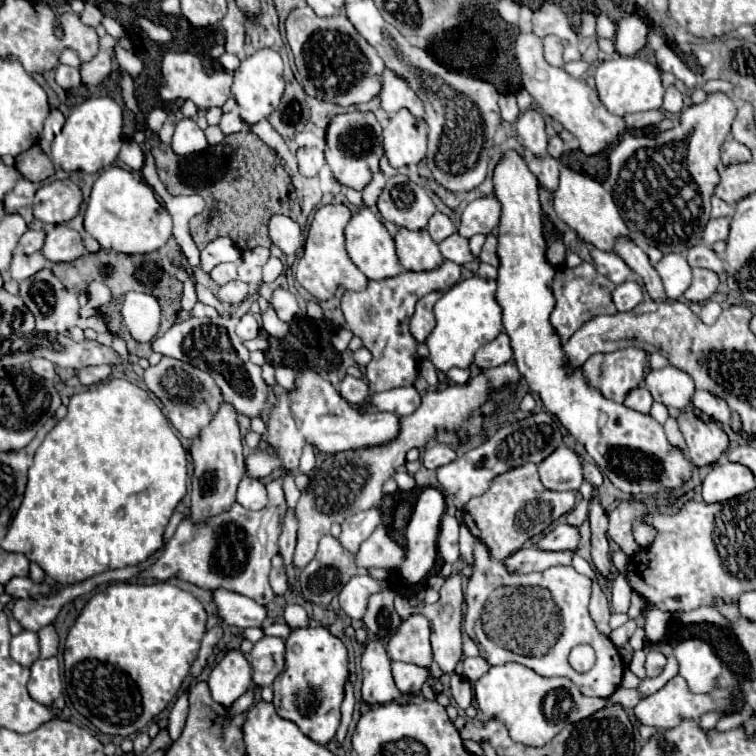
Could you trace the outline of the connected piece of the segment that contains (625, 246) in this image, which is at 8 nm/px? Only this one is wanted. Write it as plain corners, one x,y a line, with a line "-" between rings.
618,237
616,239
616,245
614,245
614,251
626,261
626,265
638,273
644,281
644,287
646,291
650,293
652,299
666,299
664,295
664,287
662,287
662,281
656,273
656,269
652,267
648,255
628,237

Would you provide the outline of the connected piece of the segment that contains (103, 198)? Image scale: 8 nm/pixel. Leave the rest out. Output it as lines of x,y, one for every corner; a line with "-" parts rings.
110,167
100,173
92,187
84,213
84,229
100,243
102,249
114,249
128,255
150,253
160,249
170,239
172,217
144,179
122,167

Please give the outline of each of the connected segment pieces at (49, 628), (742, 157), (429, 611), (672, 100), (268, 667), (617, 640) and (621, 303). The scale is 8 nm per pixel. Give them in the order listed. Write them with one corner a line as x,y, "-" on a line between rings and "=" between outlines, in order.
46,625
38,631
40,639
40,657
52,657
58,653
58,633
54,625
=
726,139
722,149
720,149
720,155
722,155
722,163
728,165
728,163
740,163
740,161
750,161
752,155
750,155
750,149
742,143
738,143
736,139
=
448,577
446,583
442,585
440,589
440,601
434,603
434,605
420,605
420,607
412,607
406,597
396,597
394,601
394,607
396,607
396,613
400,617
412,617
412,615
424,615
428,621
430,621
430,629
432,629
432,653
434,653
434,661
440,665
440,669
444,673
452,673
456,663
460,661
462,657
462,631
460,631
460,625
462,625
462,603
464,603
464,597
462,597
462,587
460,587
460,577
=
670,85
668,89
666,89
666,95
664,95
664,105
662,105
666,111
670,111
670,113
680,113
680,109
684,107
684,101
682,101
682,93
674,87
674,85
=
262,637
252,653
250,653
250,665
252,665
252,681
260,687
272,685
272,681
284,671
284,655
286,647
284,641
278,637
=
630,619
630,621
626,621
622,627
618,627
618,629
614,629
612,633
610,633
610,639
612,639
612,643
620,649
620,647
624,647
626,643
628,643
628,639
630,639
630,635
636,631
636,621
634,619
=
626,281
624,285
616,287
616,291
612,293
612,299
614,299
618,311
632,311
638,303
642,303
644,291
642,291
640,283

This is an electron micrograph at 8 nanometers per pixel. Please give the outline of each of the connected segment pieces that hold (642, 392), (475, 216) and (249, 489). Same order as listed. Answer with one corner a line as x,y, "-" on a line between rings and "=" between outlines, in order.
636,387
636,389
632,389
632,393
626,397
624,405
630,407
630,409
634,409
634,411
648,413
648,411
650,411
650,405
652,405
652,397
650,397
648,389
=
494,195
480,197
480,199
466,205
466,209
462,213
458,233
462,237
468,237
468,239
476,233
488,235
498,225
498,221
500,221
500,203
498,203
498,199
=
244,475
238,485
238,499
236,501
250,511
260,511
266,507
266,487
258,479

